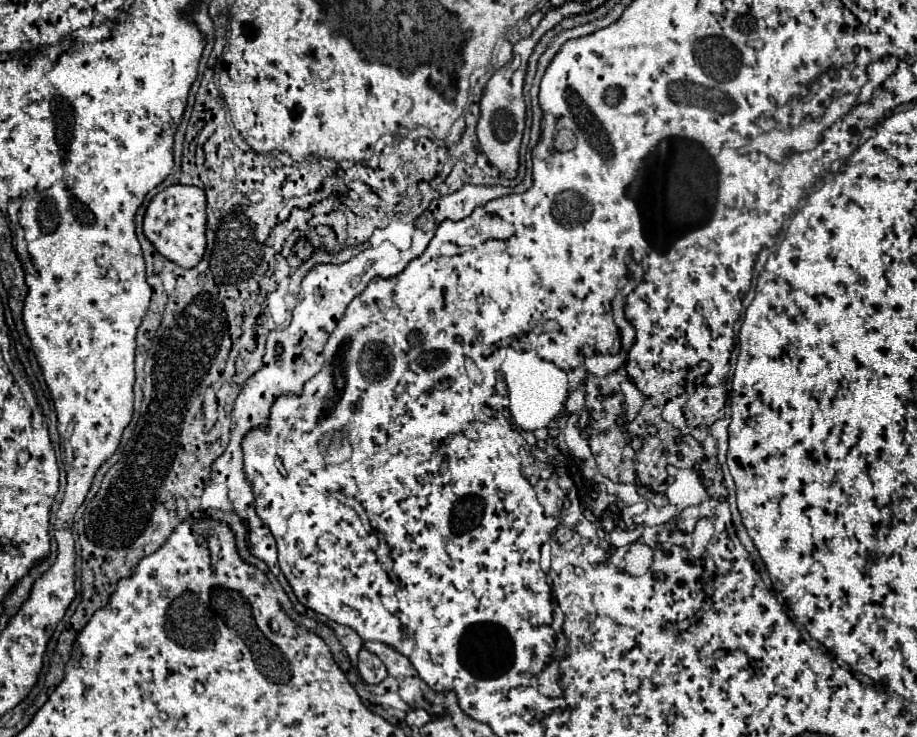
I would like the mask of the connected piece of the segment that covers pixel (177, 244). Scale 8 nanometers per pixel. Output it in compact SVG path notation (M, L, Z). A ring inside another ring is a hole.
M174 184L156 194L144 218L144 234L154 248L182 268L192 268L206 250L206 196L202 188Z

